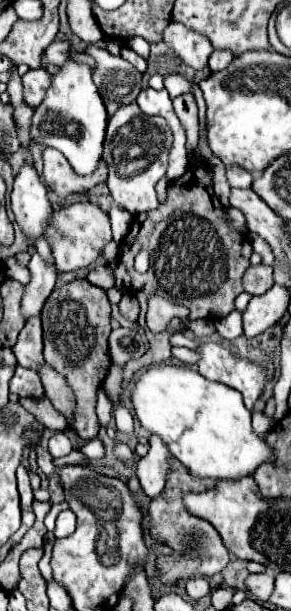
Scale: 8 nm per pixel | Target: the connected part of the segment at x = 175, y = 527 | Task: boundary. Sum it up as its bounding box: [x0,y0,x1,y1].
[148,458,228,586]

